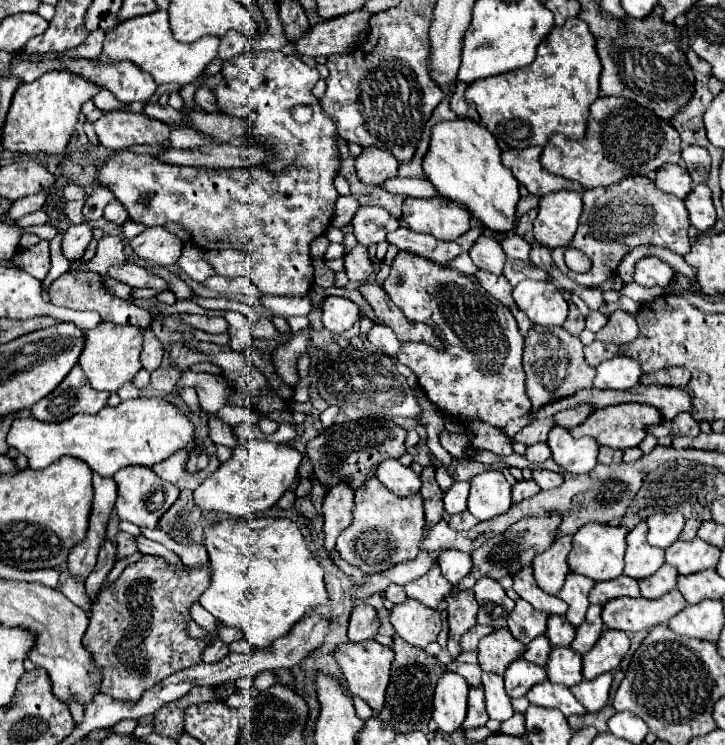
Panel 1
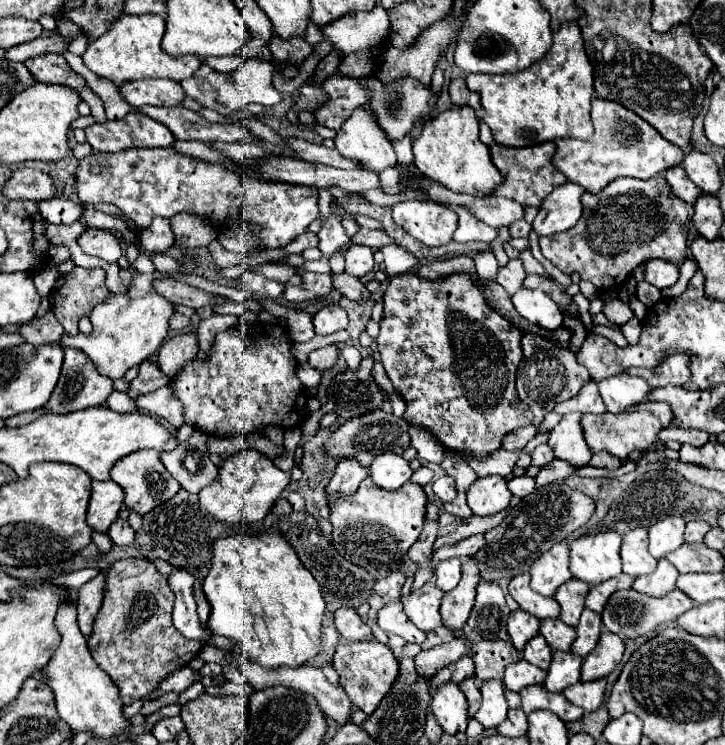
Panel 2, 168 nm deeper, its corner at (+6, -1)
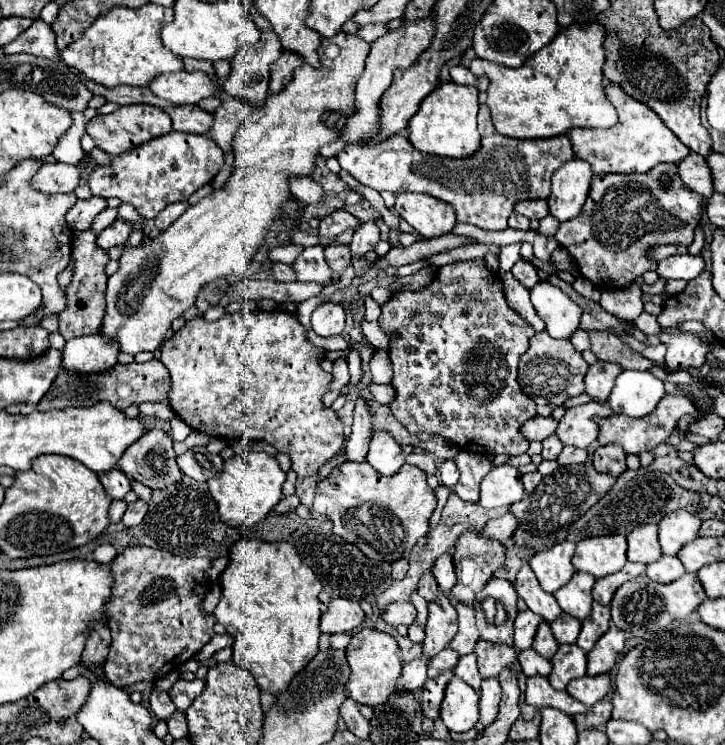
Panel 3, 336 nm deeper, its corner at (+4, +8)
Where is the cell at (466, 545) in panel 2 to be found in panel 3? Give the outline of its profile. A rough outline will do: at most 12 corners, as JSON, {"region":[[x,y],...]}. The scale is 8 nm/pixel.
{"region":[[506,513],[490,519],[480,535],[508,543],[516,517]]}

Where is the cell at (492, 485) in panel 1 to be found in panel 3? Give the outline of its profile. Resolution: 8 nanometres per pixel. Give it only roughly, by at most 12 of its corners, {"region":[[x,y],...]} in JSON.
{"region":[[494,467],[480,483],[482,507],[510,507],[526,495],[516,467]]}

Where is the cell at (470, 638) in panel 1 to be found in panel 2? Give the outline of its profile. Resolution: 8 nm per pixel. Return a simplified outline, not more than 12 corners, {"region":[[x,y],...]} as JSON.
{"region":[[464,640],[422,650],[414,658],[418,676],[456,662],[468,652]]}

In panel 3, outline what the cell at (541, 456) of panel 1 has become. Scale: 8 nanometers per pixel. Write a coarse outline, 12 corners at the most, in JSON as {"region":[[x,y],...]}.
{"region":[[556,435],[542,441],[544,459],[556,459],[564,445]]}

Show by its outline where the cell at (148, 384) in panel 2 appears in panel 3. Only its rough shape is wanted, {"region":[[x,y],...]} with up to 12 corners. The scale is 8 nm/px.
{"region":[[160,359],[110,373],[62,371],[38,411],[108,401],[118,409],[164,401]]}

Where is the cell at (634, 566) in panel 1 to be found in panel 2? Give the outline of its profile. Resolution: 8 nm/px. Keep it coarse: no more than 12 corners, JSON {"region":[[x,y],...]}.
{"region":[[648,530],[624,536],[620,554],[630,576],[650,574],[656,558],[648,552]]}

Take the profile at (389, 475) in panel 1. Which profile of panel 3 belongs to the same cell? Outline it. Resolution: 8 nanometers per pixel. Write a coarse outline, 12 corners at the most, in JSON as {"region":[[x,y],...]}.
{"region":[[386,431],[372,435],[366,461],[382,475],[404,465],[404,453]]}

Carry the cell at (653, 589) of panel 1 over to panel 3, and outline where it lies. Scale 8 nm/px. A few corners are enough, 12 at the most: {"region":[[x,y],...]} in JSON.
{"region":[[676,555],[648,563],[648,579],[672,583],[686,573]]}

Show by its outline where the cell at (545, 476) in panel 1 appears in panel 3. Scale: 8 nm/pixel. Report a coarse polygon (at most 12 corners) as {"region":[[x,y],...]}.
{"region":[[564,447],[558,465],[582,465],[586,449]]}

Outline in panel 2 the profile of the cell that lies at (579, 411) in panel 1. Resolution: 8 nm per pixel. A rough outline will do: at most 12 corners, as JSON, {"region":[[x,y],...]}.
{"region":[[590,380],[578,396],[556,406],[556,412],[604,414],[598,384]]}

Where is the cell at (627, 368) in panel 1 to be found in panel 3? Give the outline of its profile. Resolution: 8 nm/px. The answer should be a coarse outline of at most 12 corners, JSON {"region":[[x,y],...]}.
{"region":[[622,371],[614,413],[644,417],[664,395],[650,371]]}

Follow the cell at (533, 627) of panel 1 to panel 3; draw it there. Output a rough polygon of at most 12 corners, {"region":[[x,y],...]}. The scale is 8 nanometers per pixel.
{"region":[[530,609],[518,611],[514,647],[532,647],[542,617]]}

